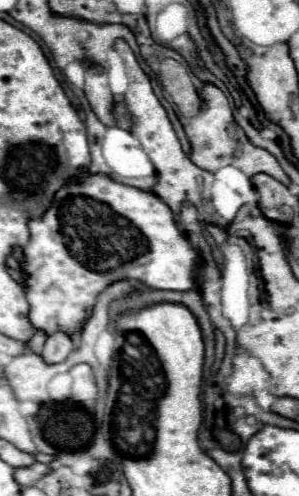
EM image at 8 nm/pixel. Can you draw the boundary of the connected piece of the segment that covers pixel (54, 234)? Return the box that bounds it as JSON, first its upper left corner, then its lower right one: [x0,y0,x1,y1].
[20,170,200,336]

